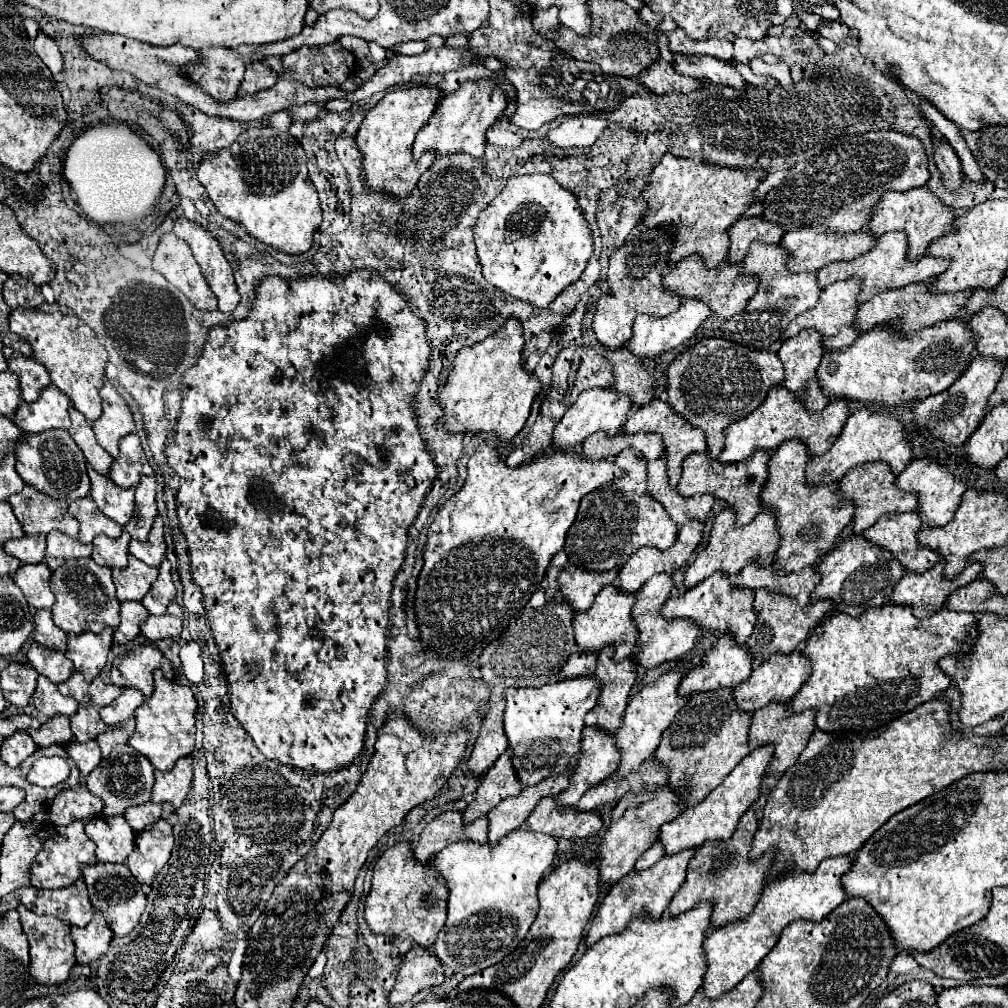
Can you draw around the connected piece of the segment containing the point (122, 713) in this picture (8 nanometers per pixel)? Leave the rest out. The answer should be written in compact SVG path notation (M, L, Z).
M124 688L124 692L108 706L100 708L100 718L106 724L120 724L124 720L130 720L136 712L136 708L144 702L144 694L136 688Z

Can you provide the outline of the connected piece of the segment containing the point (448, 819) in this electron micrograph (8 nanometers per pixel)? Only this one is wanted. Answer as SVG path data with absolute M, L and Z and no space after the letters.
M444 812L426 824L414 854L418 860L430 860L436 852L456 840L474 840L484 844L488 840L488 818L480 816L480 820L474 820L472 824L462 824L460 812Z

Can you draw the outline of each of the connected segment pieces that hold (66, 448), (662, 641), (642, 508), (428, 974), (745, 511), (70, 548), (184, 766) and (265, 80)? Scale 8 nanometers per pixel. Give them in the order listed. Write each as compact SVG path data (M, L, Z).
M48 430L38 434L24 432L16 446L16 472L26 484L66 502L84 498L90 492L90 478L86 474L84 454L66 430Z
M662 572L662 574L652 576L636 594L636 606L632 610L632 616L640 630L638 642L636 642L636 652L634 652L638 666L656 668L668 660L674 660L674 658L690 652L696 646L696 642L702 638L700 626L692 626L692 622L686 622L684 618L666 620L664 616L660 616L660 608L668 600L670 592L672 592L672 576Z
M626 448L616 456L616 464L622 466L624 476L602 484L580 500L578 516L568 530L564 546L570 564L594 572L620 568L628 556L644 546L666 550L676 542L678 524L668 516L668 512L664 512L664 506L658 500L652 500L652 496L648 496L646 460L640 456L640 452Z
M416 948L402 956L402 966L394 990L390 992L390 1004L404 1004L414 998L422 988L440 986L444 982L444 968L432 948Z
M694 452L682 462L682 478L678 482L678 492L682 496L694 496L694 494L712 494L716 498L726 500L736 514L738 514L738 526L744 526L756 518L760 508L760 488L764 488L764 480L768 478L768 456L770 452L754 452L748 460L742 460L740 464L720 464L720 460L712 460L708 452Z
M62 532L46 534L46 556L44 562L50 570L56 570L68 556L90 556L92 544L80 544L80 540L70 540Z
M192 756L180 758L170 772L154 772L154 786L152 786L152 800L162 804L162 802L172 802L174 808L180 808L184 802L186 794L190 792L190 782L192 782Z
M255 62L246 67L244 78L240 82L240 92L254 94L272 88L274 84L276 84L276 76L272 76L272 70L262 63Z

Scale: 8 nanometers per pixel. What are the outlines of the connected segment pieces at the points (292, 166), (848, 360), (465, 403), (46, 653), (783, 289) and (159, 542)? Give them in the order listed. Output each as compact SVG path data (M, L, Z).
M270 126L248 128L238 136L232 146L222 148L220 152L204 154L196 174L208 190L208 196L212 198L218 212L234 222L240 222L246 232L260 242L286 254L302 254L312 246L312 234L322 222L322 210L318 204L316 188L308 178L304 148L290 132L280 132Z
M952 318L942 320L940 324L932 324L932 328L924 328L924 332L916 332L916 336L896 336L892 328L874 328L872 332L864 332L858 340L854 340L848 348L826 352L822 356L820 368L816 372L820 386L830 398L848 398L862 402L878 402L886 406L896 406L908 400L924 400L932 394L944 392L966 372L968 364L974 358L972 348L972 332L968 332L968 322Z
M510 318L504 320L502 328L494 332L494 336L488 336L486 340L460 350L456 354L448 382L438 392L438 400L444 406L444 420L440 426L462 434L496 432L502 444L510 444L510 440L528 420L532 402L542 390L542 382L524 370L522 348L522 324L520 320Z
M32 642L26 656L28 656L30 666L54 684L66 682L72 676L72 662L64 654L54 652L52 648L44 648L44 646Z
M754 242L750 246L748 256L744 258L744 272L756 274L760 278L760 286L744 312L746 316L744 344L756 346L756 348L772 346L782 338L782 332L790 324L790 320L794 320L798 314L816 306L822 292L820 284L816 284L816 272L788 272L786 262L788 262L788 252L784 252L784 248L780 248L778 244Z
M156 516L154 524L152 524L152 532L148 534L146 542L138 542L138 540L130 540L128 546L130 554L136 556L138 560L142 560L148 566L158 566L164 560L166 554L166 542L164 542L164 522L160 516Z

